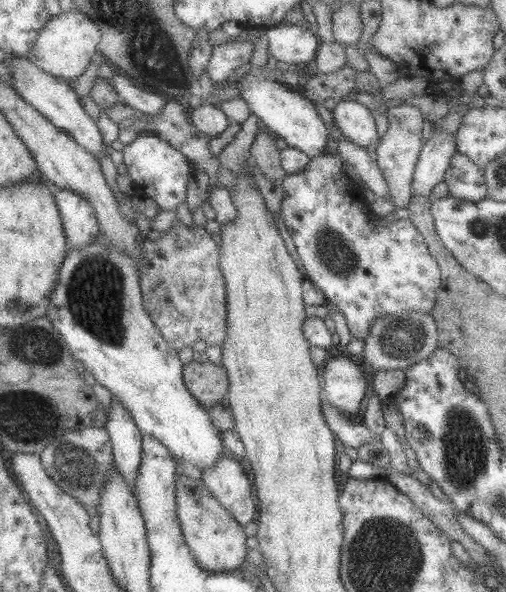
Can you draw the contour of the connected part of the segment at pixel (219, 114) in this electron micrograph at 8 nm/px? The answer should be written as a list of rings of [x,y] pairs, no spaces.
[[[205,102],[193,110],[191,118],[192,123],[197,126],[198,132],[206,135],[209,139],[220,137],[233,124],[221,106],[211,102]]]

